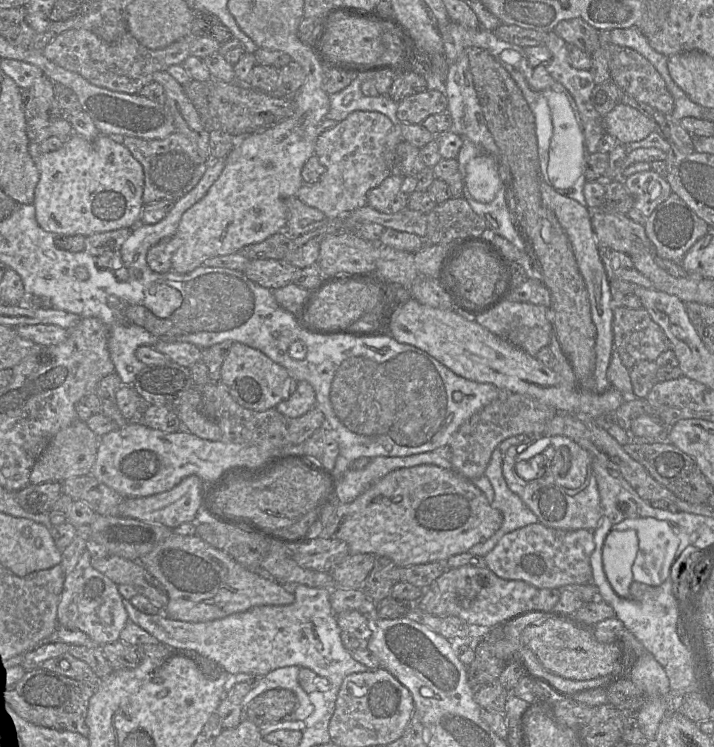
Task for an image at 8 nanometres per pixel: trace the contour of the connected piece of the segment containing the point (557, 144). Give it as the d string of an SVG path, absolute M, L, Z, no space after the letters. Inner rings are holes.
M544 90L551 111L553 135L549 147L547 174L555 189L571 187L582 174L584 159L584 133L566 94Z

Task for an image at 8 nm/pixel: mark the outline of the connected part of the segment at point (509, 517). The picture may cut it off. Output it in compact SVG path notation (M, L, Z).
M498 446L491 455L484 475L489 479L494 489L494 500L491 504L502 513L503 522L490 538L469 549L468 552L473 555L484 557L495 547L503 535L528 524L539 522L537 516L522 499L509 489L502 473L502 463L503 454Z

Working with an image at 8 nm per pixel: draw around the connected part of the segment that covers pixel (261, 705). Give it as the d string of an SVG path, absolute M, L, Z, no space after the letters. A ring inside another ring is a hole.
M276 688L256 696L244 707L244 719L251 721L256 726L279 723L285 715L292 714L298 707L297 696L290 690Z

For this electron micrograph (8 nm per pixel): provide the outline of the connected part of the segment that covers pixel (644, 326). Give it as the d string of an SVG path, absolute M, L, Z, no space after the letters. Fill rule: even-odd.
M615 308L613 335L614 347L628 369L642 360L655 361L661 353L672 349L662 328L644 308Z

